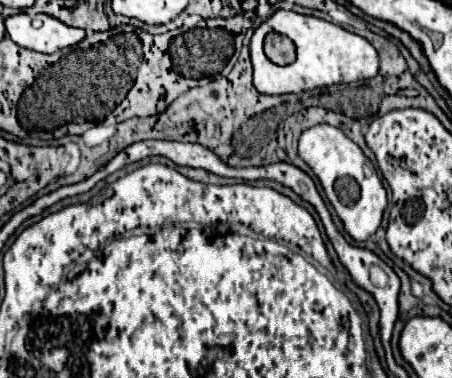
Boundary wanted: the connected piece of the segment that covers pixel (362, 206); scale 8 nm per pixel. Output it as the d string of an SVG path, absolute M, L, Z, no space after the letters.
M318 124L314 128L308 128L300 136L298 144L298 154L300 158L312 168L312 172L318 176L330 204L334 206L336 214L340 216L346 232L356 240L364 242L368 240L382 222L382 214L386 210L386 190L372 166L372 162L364 156L364 152L354 144L342 130L328 126L328 124Z

